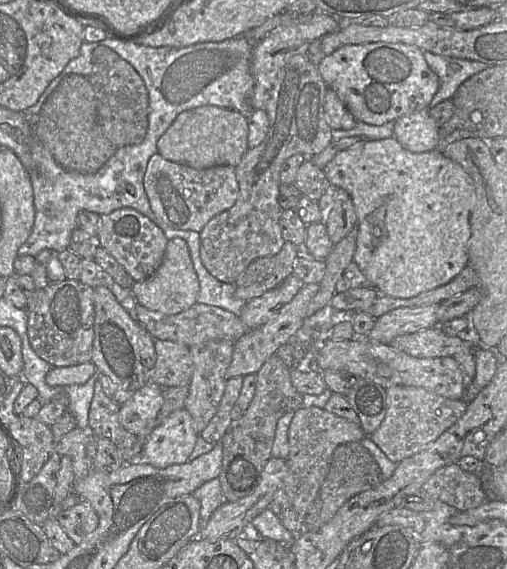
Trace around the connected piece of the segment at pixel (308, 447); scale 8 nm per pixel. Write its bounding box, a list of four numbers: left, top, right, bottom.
[269,407,366,538]

